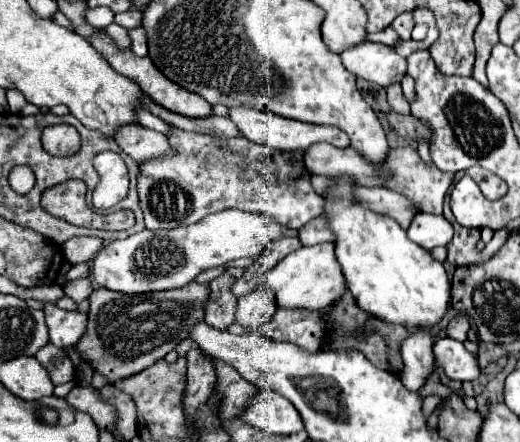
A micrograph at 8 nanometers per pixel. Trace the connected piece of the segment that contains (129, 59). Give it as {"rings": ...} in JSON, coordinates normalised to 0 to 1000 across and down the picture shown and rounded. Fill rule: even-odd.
{"rings":[[[188,68],[188,72],[177,81],[177,100],[181,100],[181,109],[204,131],[204,140],[212,140],[212,149],[215,149],[227,167],[235,167],[235,172],[242,172],[242,176],[265,186],[265,195],[269,195],[296,231],[304,231],[308,240],[315,240],[315,244],[323,244],[323,249],[331,249],[331,253],[354,258],[354,262],[373,262],[373,267],[377,267],[377,262],[400,262],[400,258],[404,258],[404,235],[400,235],[392,222],[385,222],[381,213],[369,213],[369,208],[354,204],[350,195],[338,195],[335,186],[323,186],[323,176],[315,176],[315,167],[308,167],[308,158],[300,158],[300,149],[292,149],[292,136],[287,127],[281,127],[281,131],[262,131],[250,113],[238,113],[238,118],[219,113],[215,100],[212,100],[212,86],[204,86],[204,77],[200,77],[196,68]]]}

